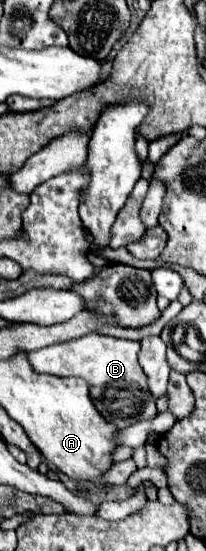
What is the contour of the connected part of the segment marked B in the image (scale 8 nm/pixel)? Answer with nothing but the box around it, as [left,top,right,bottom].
[28,333,156,429]

